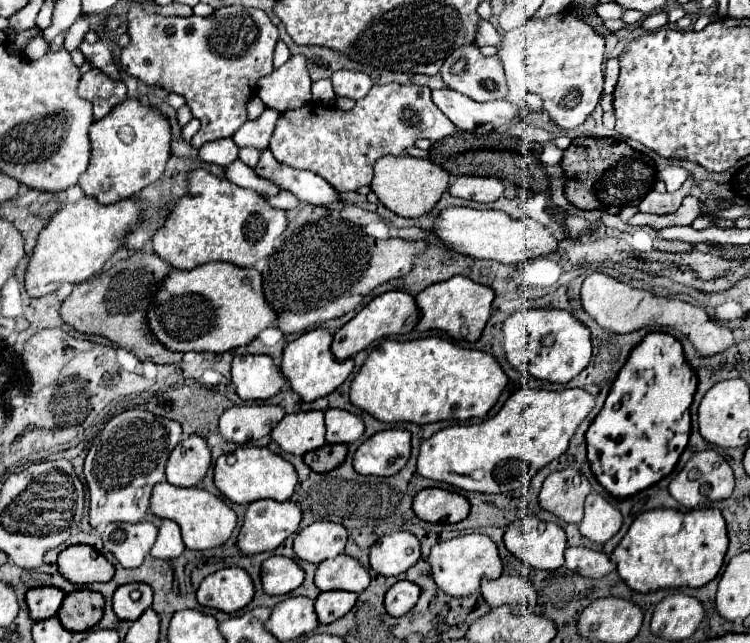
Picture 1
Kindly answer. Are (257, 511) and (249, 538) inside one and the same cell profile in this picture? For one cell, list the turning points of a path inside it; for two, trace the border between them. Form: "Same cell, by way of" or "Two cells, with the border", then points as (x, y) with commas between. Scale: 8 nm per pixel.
Same cell, by way of (249, 524)

